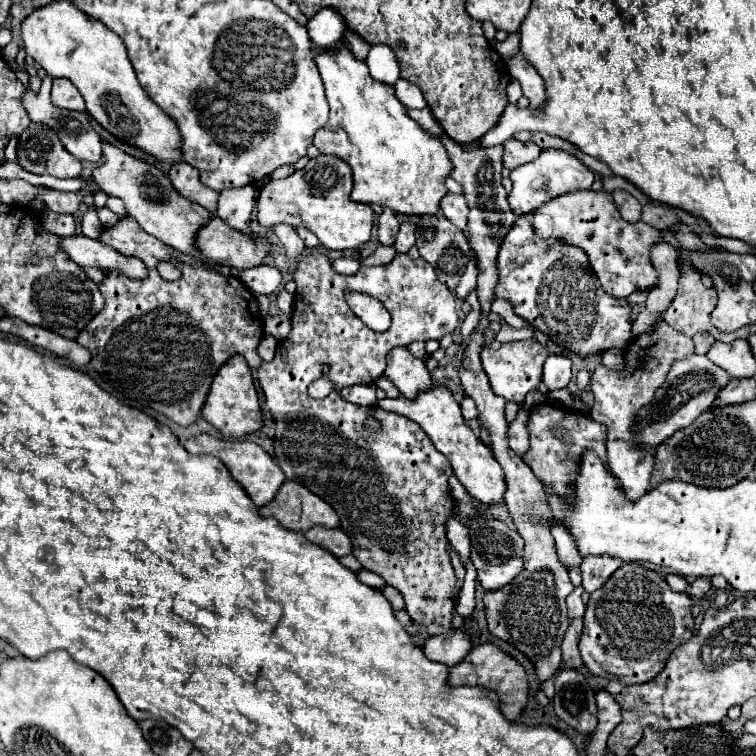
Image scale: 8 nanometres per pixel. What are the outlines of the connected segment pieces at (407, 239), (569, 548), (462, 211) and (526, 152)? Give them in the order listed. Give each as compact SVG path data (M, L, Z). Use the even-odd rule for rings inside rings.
M404 221L400 225L394 249L396 249L396 253L408 253L412 245L414 245L414 225L410 221Z
M552 523L552 537L556 539L556 551L560 561L570 567L570 565L578 565L580 563L580 553L576 551L576 543L572 543L572 537L568 535L568 531L564 531L562 523Z
M446 195L440 203L442 207L442 215L454 223L456 227L460 227L462 231L466 229L466 223L468 223L468 205L466 205L466 199L464 195Z
M508 139L504 143L504 167L516 169L516 167L520 167L520 165L536 159L540 155L540 151L542 149L538 145L534 145L532 141L520 143L516 139Z

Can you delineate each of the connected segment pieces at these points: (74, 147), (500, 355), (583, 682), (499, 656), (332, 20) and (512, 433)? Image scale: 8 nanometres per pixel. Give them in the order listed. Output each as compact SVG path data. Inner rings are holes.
M46 77L42 81L42 87L40 87L38 93L34 93L32 89L24 91L24 107L26 107L28 115L30 115L30 119L32 121L40 121L40 123L52 127L58 133L60 141L64 143L66 151L70 151L76 159L90 161L90 163L98 163L100 157L102 157L102 141L96 135L96 131L92 129L88 115L86 113L76 113L76 111L66 111L66 109L54 107L52 101L50 101L50 85L52 85L52 79Z
M536 339L504 343L500 349L486 347L482 351L482 365L484 365L484 371L486 371L488 379L490 379L492 391L496 395L504 397L506 401L514 401L514 403L522 405L524 397L530 391L536 391L540 381L542 381L542 365L546 361L546 355L548 355L546 345L538 343Z
M562 667L554 689L554 713L576 731L588 735L596 727L596 693L588 679L576 669Z
M484 643L472 647L472 651L454 667L448 669L448 685L450 687L460 687L460 685L476 685L484 687L492 693L498 695L500 699L500 711L508 721L516 721L522 713L522 707L526 705L528 699L528 681L526 681L526 671L518 661L514 661L510 655L502 653L496 645Z
M322 9L306 25L310 41L320 49L332 49L344 35L344 21L334 9Z
M520 415L520 427L508 427L508 445L516 455L524 455L528 451L528 427L526 415Z

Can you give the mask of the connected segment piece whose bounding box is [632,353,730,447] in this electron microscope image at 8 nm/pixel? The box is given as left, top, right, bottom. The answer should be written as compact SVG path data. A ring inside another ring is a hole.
M690 355L688 359L678 359L672 363L666 381L660 389L656 389L654 401L650 405L644 405L636 419L634 419L634 433L636 447L658 447L664 439L668 439L674 431L688 427L702 411L708 411L714 403L718 391L730 381L730 375L714 365L706 355Z

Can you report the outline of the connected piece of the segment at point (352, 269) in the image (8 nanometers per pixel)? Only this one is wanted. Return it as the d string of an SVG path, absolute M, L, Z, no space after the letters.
M336 259L334 267L342 275L354 275L360 269L360 261L358 259Z

